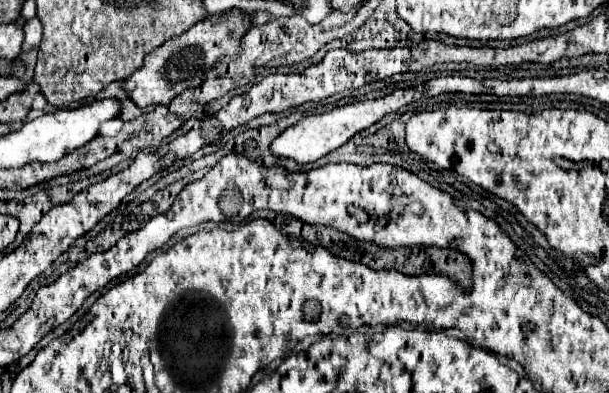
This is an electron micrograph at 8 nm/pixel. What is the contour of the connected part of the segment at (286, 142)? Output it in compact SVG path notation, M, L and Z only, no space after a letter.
M396 89L394 93L382 97L382 99L374 99L374 101L358 101L352 105L344 105L344 107L336 107L328 113L322 115L308 115L304 119L300 119L296 125L288 127L272 145L274 155L278 157L292 157L296 163L312 163L328 153L332 153L334 149L342 147L352 135L356 135L362 129L368 129L370 125L374 125L376 121L380 121L384 115L398 111L400 107L404 107L406 103L418 101L422 97L422 89Z

